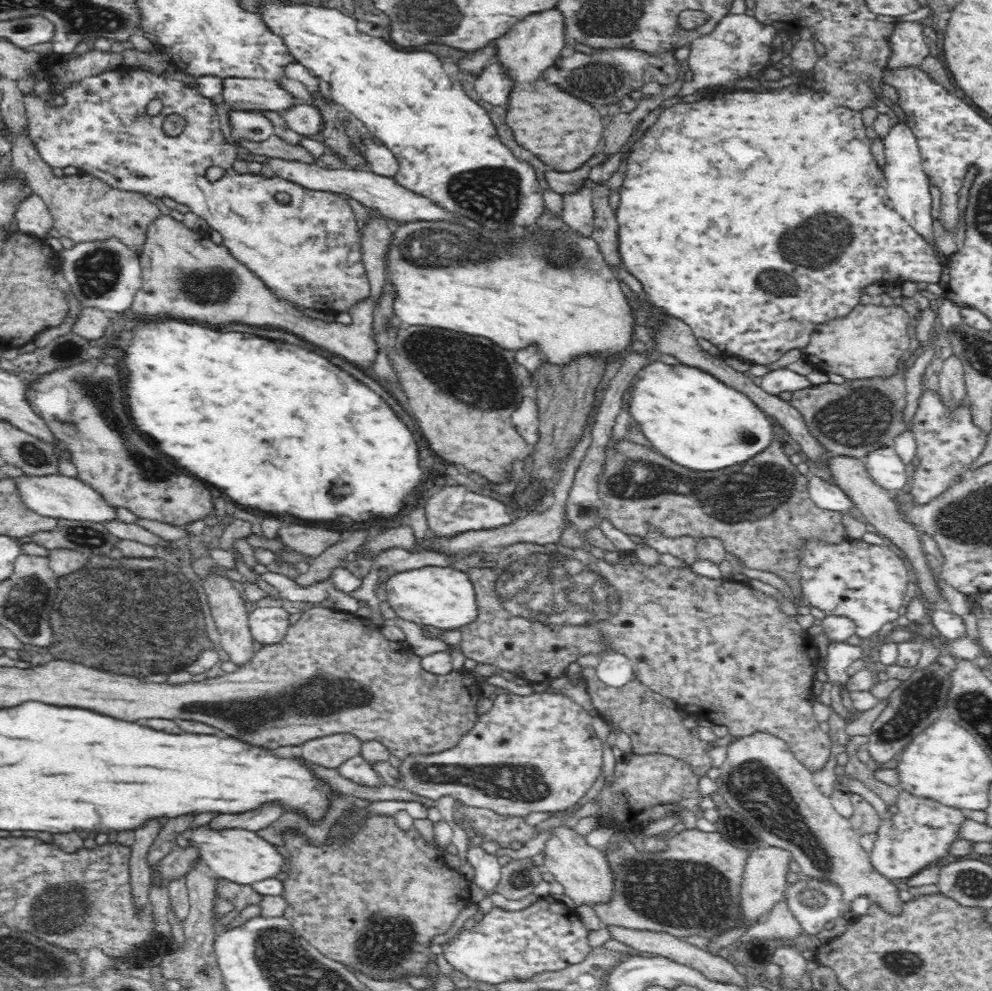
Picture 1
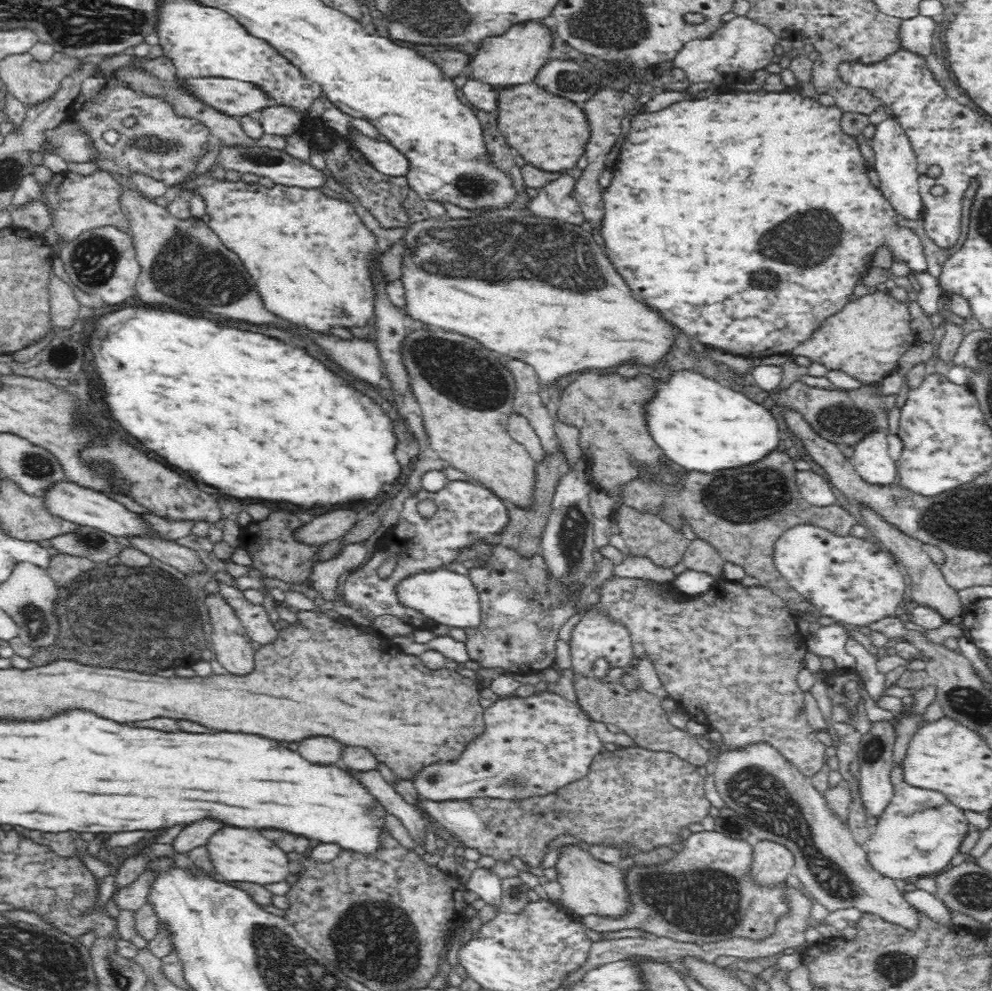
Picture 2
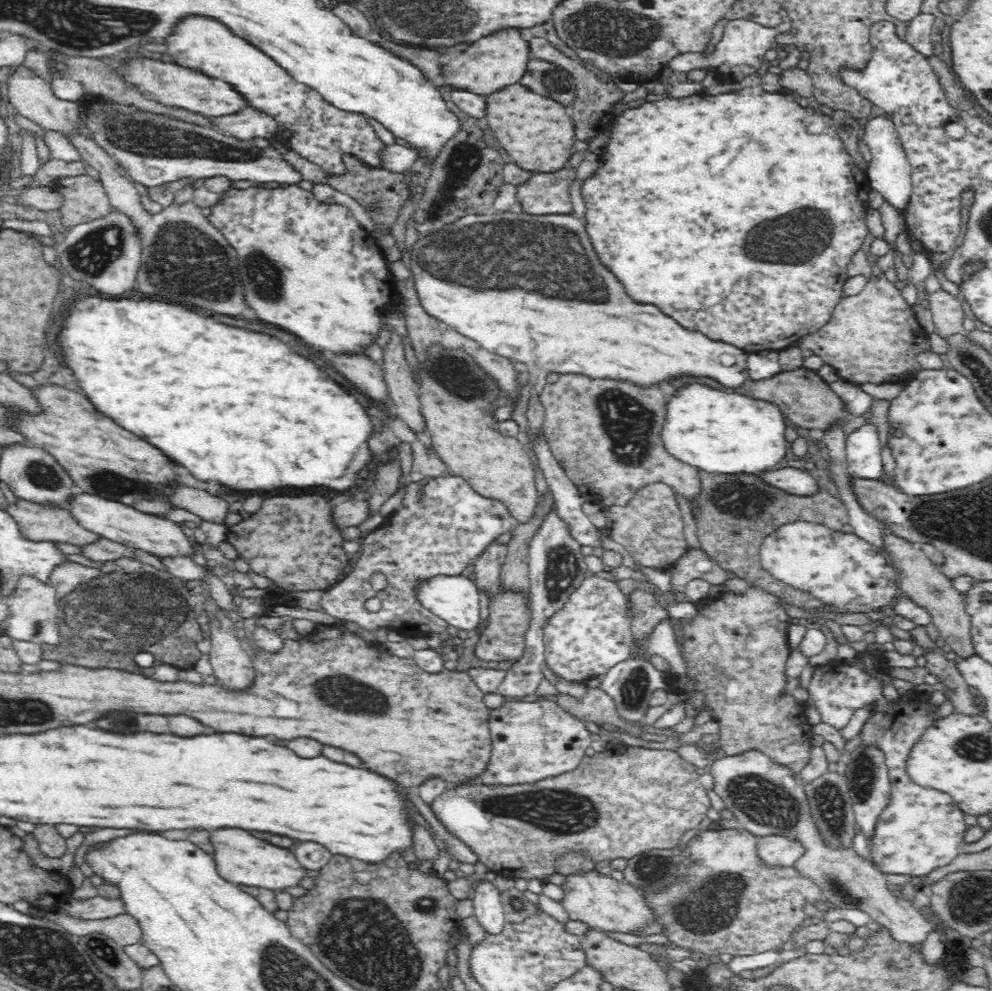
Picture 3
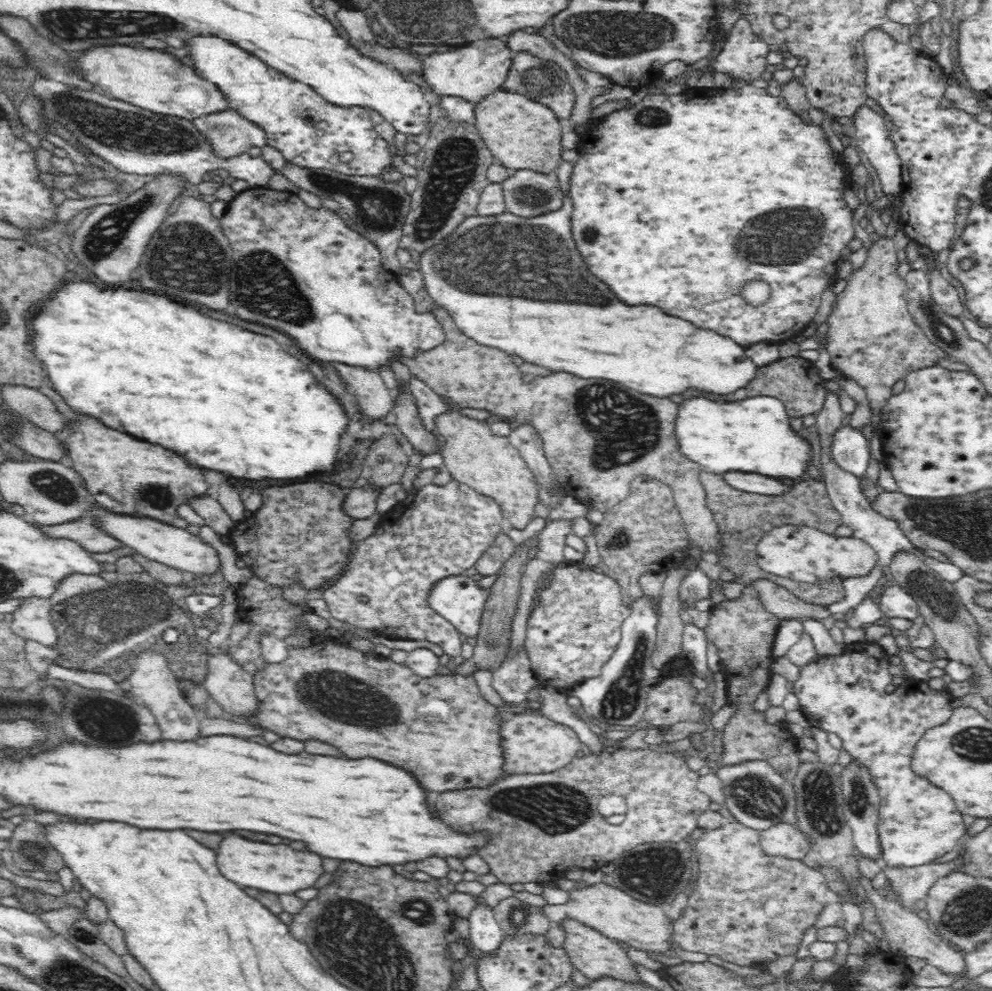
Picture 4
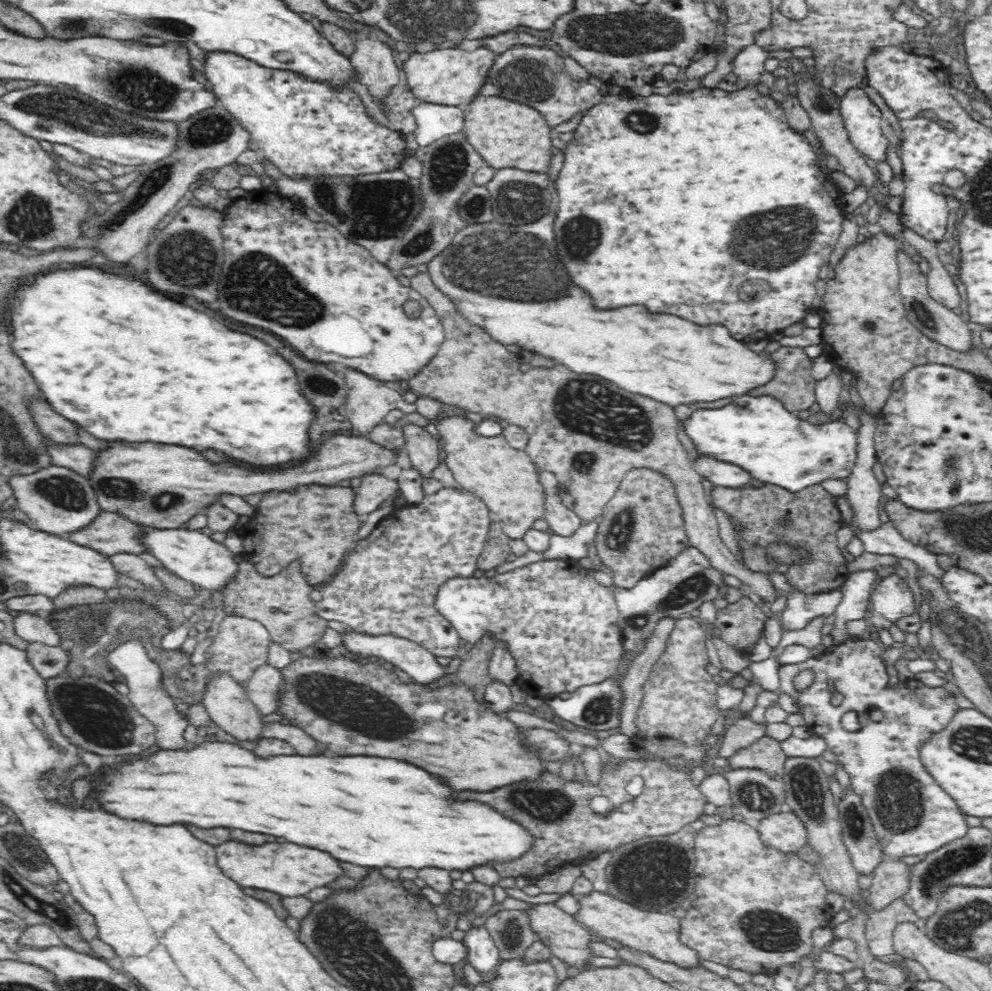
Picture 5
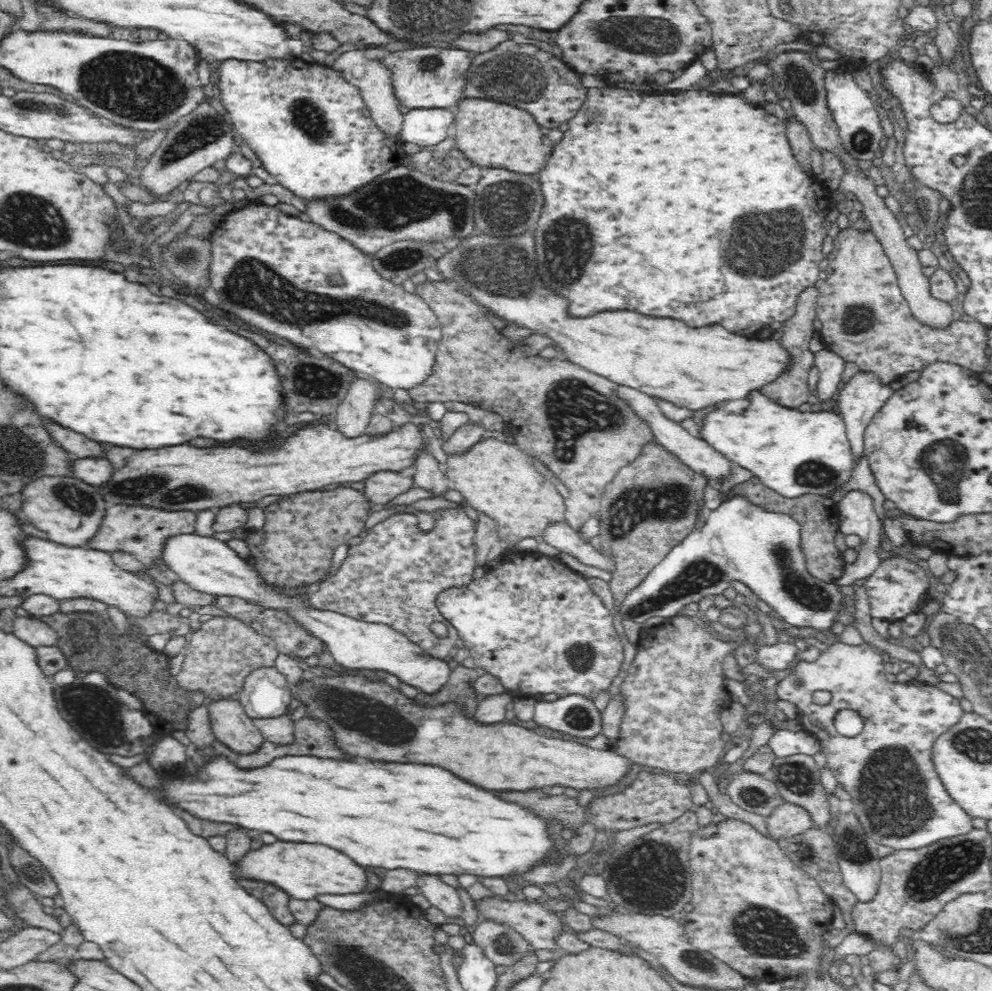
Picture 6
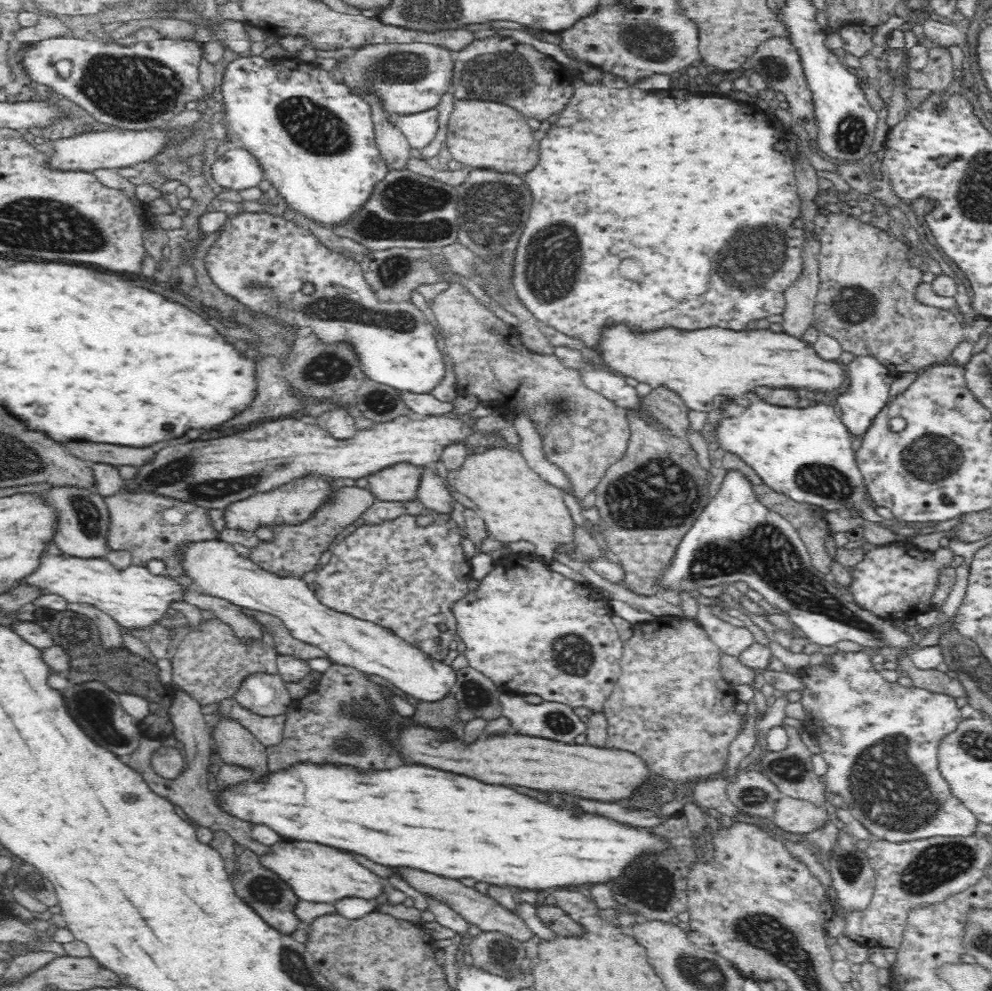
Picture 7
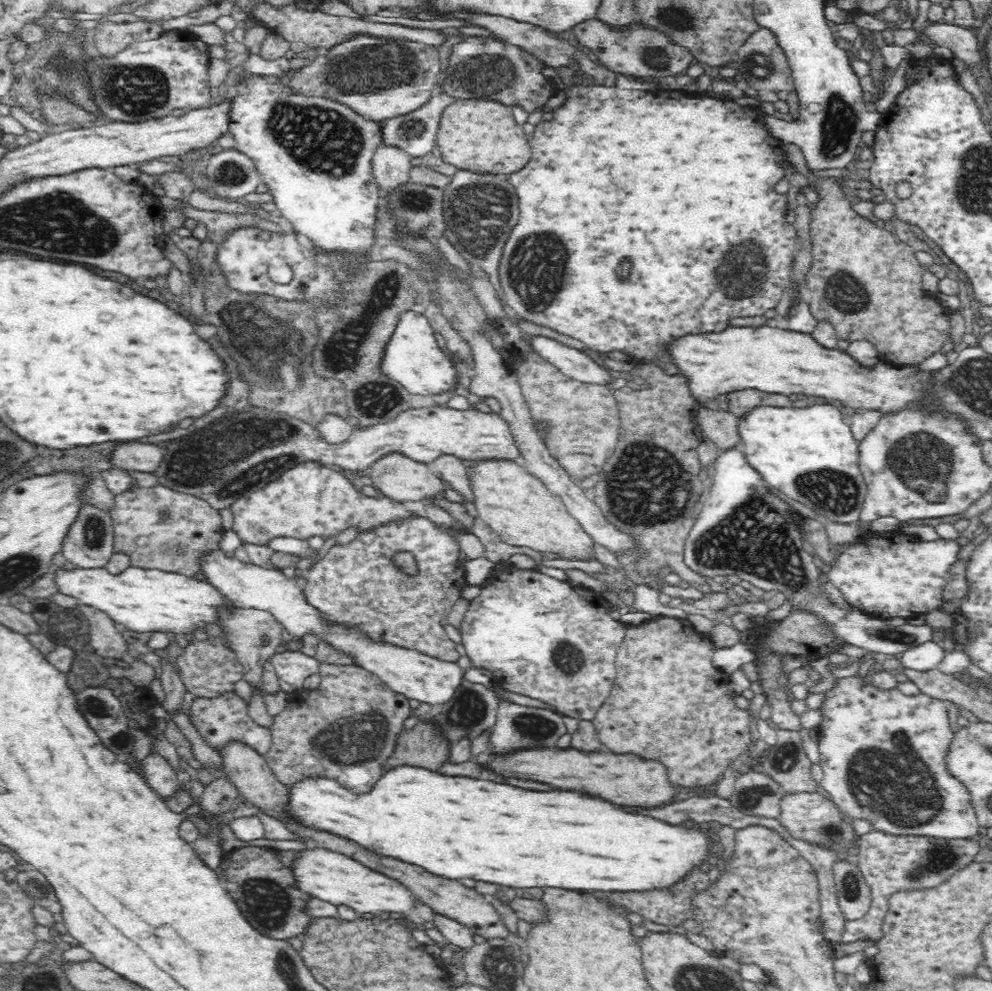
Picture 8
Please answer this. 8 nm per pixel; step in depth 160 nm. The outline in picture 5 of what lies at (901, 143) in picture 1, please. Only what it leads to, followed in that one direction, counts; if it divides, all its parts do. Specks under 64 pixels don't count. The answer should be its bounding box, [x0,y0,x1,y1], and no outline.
[839,87,892,161]

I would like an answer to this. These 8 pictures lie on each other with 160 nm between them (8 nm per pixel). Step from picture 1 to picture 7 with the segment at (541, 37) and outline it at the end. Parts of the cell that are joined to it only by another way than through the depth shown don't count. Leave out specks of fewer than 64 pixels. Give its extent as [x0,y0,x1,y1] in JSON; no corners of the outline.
[334,43,454,117]

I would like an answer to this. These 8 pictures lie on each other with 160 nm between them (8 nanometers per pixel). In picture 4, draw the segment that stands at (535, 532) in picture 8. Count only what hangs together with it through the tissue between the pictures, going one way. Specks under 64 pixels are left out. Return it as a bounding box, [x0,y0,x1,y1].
[435,403,539,530]

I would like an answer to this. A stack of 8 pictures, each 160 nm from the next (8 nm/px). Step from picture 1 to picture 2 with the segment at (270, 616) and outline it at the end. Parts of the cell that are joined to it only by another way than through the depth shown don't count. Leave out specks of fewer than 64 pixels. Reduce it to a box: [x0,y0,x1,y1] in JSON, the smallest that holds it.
[215,580,279,646]

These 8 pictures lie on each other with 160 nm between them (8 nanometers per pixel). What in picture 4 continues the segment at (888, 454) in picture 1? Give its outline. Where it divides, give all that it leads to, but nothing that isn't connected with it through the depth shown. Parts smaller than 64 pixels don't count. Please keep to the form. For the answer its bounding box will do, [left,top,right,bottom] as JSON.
[827,423,870,477]

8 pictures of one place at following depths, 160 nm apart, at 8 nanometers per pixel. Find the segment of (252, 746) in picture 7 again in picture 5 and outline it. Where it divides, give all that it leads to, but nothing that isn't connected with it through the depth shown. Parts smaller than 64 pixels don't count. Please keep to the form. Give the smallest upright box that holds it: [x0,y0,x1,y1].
[201,672,263,742]

